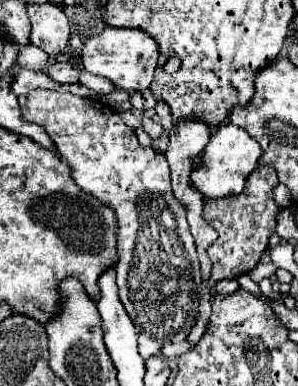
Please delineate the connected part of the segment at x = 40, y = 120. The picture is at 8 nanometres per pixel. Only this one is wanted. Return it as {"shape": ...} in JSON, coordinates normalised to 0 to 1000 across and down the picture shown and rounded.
{"shape":[[[121,228],[94,244],[74,275],[74,301],[94,316],[134,321],[154,337],[154,347],[188,373],[195,399],[235,425],[248,472],[289,503],[329,513],[389,554],[396,570],[389,736],[396,736],[403,777],[463,855],[470,922],[497,933],[503,922],[537,917],[537,902],[557,886],[624,881],[671,819],[664,762],[678,746],[678,710],[671,710],[658,632],[638,606],[638,585],[624,575],[624,544],[577,503],[570,430],[557,425],[557,404],[523,394],[517,383],[477,383],[456,363],[450,337],[403,311],[403,295],[389,285],[342,269],[336,259],[289,259],[235,238]]]}

